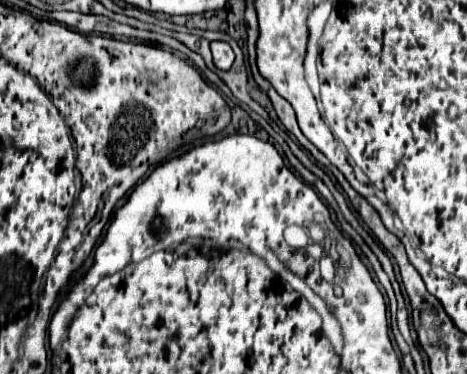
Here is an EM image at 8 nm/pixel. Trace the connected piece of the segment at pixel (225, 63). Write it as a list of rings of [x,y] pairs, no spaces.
[[[213,41],[211,43],[211,53],[213,53],[213,63],[217,69],[221,71],[227,71],[231,65],[233,65],[233,49],[229,47],[229,43],[225,41]]]

